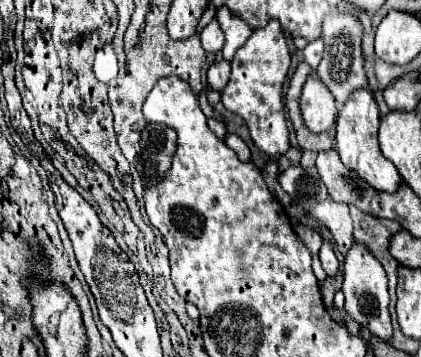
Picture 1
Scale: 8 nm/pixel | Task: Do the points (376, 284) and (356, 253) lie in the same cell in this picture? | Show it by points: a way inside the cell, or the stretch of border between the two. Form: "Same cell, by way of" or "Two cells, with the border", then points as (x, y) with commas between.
Same cell, by way of (362, 271)

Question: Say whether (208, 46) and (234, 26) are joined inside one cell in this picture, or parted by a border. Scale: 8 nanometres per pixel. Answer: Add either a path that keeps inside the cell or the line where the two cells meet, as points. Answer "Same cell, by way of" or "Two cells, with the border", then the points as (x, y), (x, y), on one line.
Two cells, with the border (215, 17), (216, 21), (219, 21), (219, 26), (221, 27), (221, 30), (223, 30), (226, 38), (226, 44), (223, 46), (222, 50)

